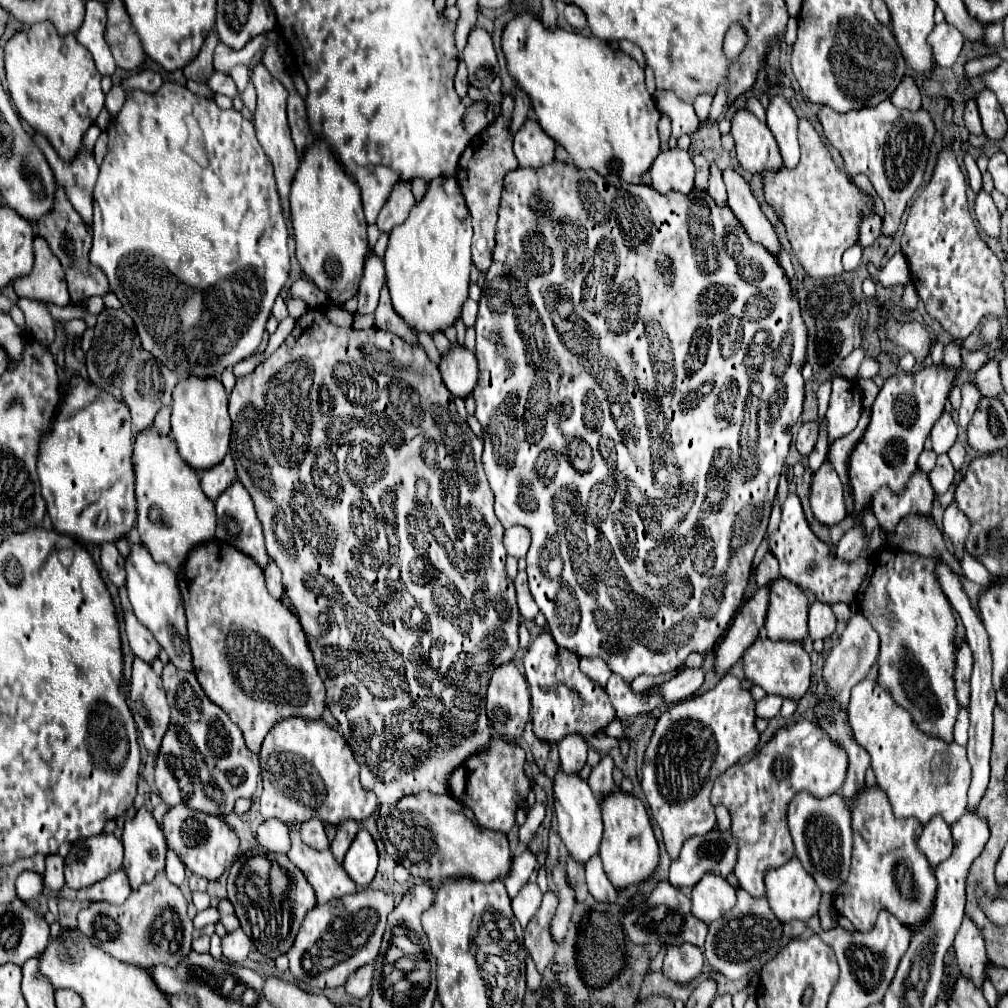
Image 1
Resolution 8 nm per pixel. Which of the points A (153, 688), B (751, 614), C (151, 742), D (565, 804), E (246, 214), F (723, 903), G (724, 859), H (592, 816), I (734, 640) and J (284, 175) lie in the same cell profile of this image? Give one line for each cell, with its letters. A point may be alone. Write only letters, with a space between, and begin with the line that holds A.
A C
B I
D H
E
F
G
J

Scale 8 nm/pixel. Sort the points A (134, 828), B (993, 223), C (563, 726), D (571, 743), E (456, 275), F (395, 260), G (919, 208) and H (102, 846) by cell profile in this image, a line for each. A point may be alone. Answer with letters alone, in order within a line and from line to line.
A
B
C
D
E F
G
H

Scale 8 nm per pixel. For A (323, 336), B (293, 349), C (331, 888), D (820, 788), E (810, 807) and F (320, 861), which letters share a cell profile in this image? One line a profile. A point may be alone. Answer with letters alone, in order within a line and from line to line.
A B
C F
D
E

